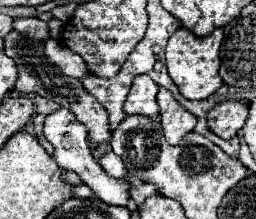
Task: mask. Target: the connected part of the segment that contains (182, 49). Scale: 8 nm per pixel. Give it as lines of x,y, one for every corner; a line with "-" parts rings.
177,29
167,43
165,49
165,65
169,69
169,77
179,87
181,95
187,99
207,99
213,95
221,85
219,77
219,47
223,41
223,29
215,29
207,37
195,37
189,29

